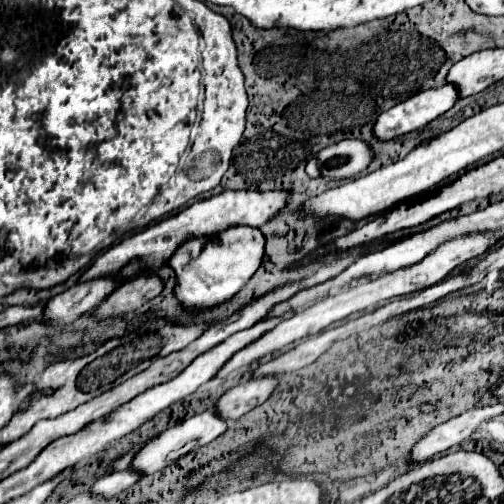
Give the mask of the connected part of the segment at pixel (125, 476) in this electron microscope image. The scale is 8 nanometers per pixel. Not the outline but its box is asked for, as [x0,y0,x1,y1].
[93,468,141,498]

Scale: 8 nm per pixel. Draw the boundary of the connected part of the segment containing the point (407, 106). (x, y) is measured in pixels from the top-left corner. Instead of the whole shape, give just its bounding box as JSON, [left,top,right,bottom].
[375,82,459,140]

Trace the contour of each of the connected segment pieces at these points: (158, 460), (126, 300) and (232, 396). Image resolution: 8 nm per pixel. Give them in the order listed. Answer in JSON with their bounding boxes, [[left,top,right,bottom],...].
[[133,406,229,474],[95,274,165,318],[217,376,279,420]]

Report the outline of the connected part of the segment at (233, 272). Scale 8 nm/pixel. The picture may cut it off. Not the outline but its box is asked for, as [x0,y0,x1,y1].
[165,226,265,308]

